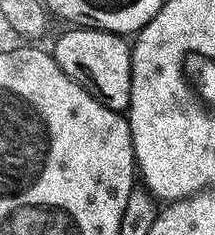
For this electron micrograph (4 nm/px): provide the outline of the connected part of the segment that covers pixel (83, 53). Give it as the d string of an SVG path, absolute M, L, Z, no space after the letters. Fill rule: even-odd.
M71 26L55 40L53 55L57 66L69 74L81 90L85 90L101 106L114 112L126 113L131 106L131 83L133 70L131 69L132 45L116 32L101 30L100 28L81 28Z

